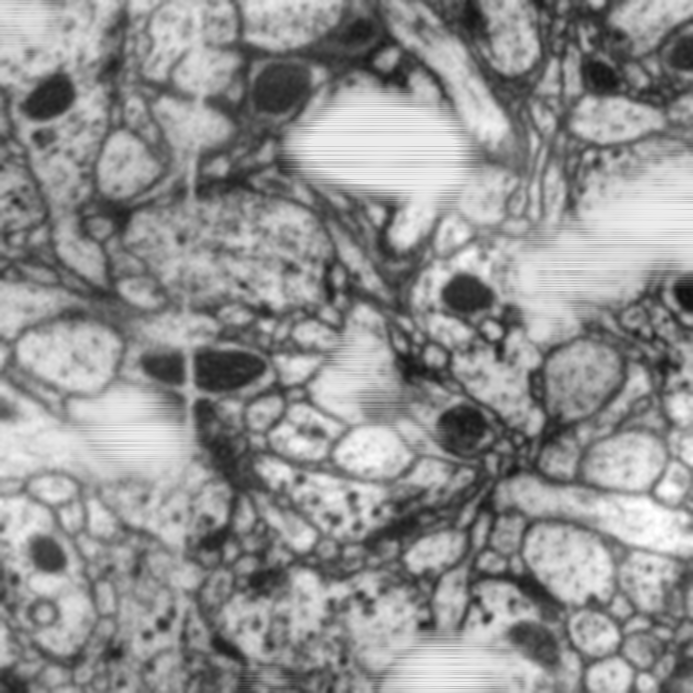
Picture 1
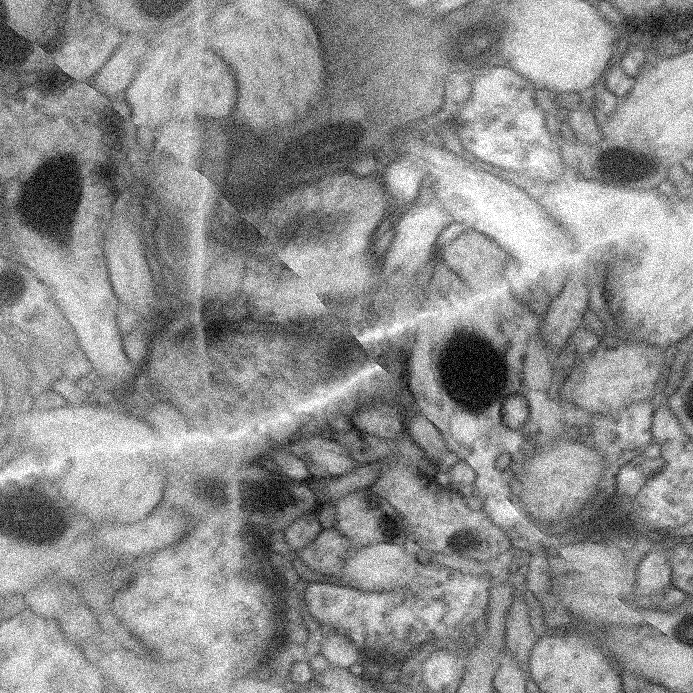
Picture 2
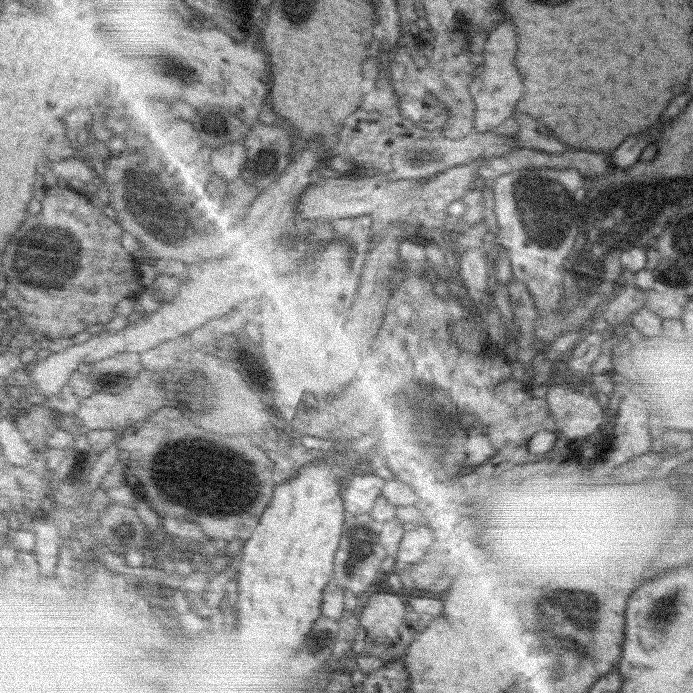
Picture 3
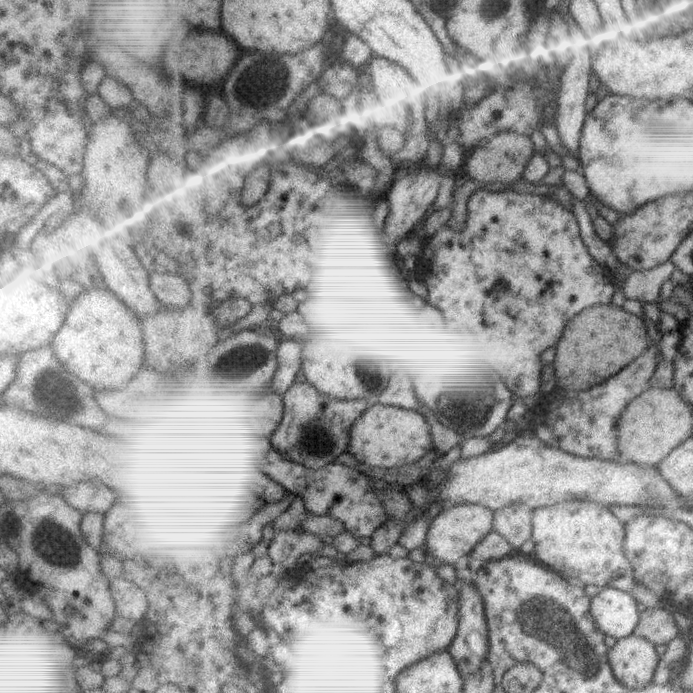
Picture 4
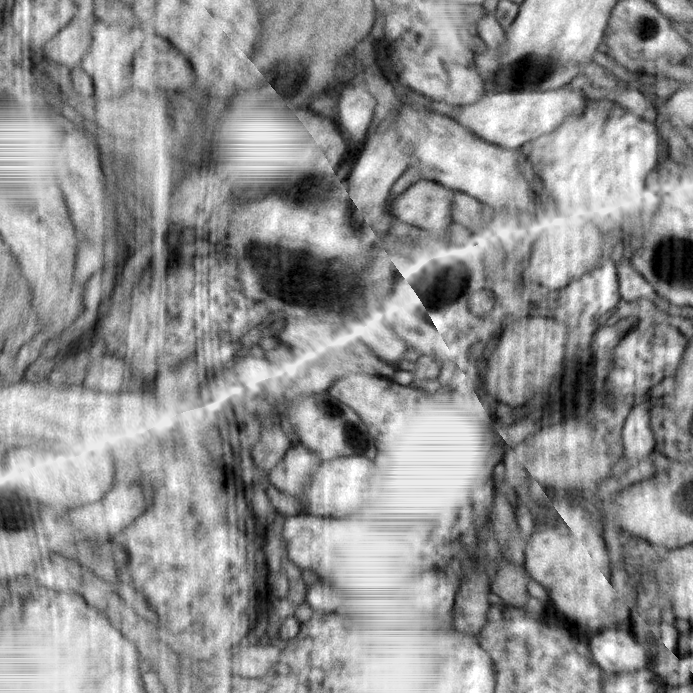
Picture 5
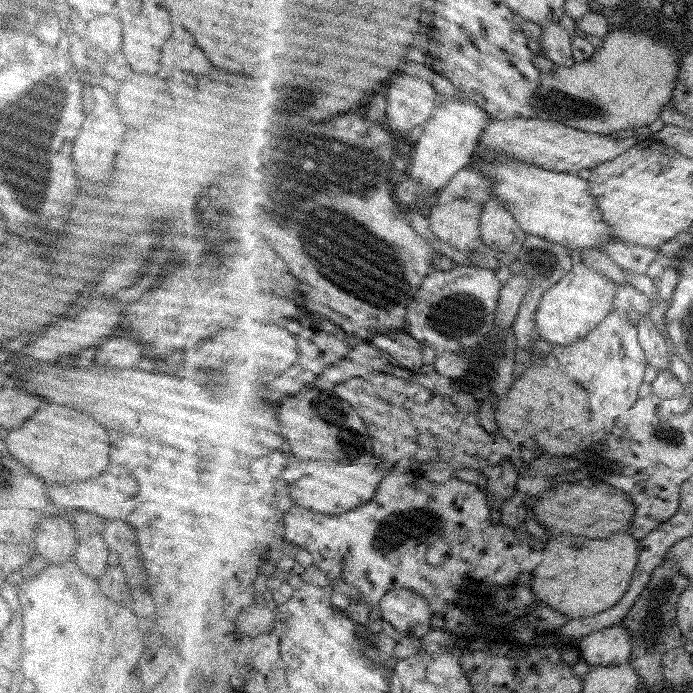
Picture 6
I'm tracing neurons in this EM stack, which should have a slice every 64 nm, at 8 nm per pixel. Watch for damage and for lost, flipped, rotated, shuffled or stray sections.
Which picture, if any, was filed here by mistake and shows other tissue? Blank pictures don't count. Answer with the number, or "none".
3

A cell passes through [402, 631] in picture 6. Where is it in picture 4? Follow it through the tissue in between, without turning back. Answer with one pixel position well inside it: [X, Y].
[456, 532]

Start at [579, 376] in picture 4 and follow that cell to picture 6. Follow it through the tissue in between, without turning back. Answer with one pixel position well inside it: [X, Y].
[548, 410]

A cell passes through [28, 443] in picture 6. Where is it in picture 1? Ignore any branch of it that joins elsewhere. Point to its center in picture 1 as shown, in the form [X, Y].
[76, 355]

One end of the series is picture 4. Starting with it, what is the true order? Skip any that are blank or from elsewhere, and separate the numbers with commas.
4, 1, 2, 5, 6

